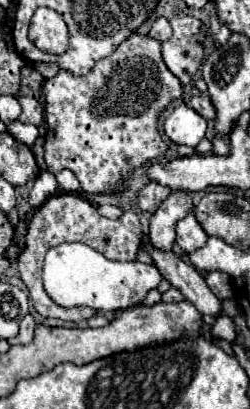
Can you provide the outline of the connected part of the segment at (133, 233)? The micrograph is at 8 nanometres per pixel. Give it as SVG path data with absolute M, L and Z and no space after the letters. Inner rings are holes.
M59 194L51 196L43 206L37 208L37 214L29 222L27 236L25 236L25 250L17 258L17 270L21 274L21 280L25 282L29 296L33 298L35 310L43 318L61 318L61 320L71 320L71 322L85 322L93 316L97 316L97 310L91 308L71 308L63 310L61 306L55 306L47 292L43 290L41 284L41 268L43 268L43 258L49 248L61 244L61 242L83 242L95 248L101 254L107 254L107 260L121 260L121 262L131 262L137 258L139 246L141 246L141 222L135 212L123 212L119 218L105 218L97 212L93 204L83 200L77 194Z

